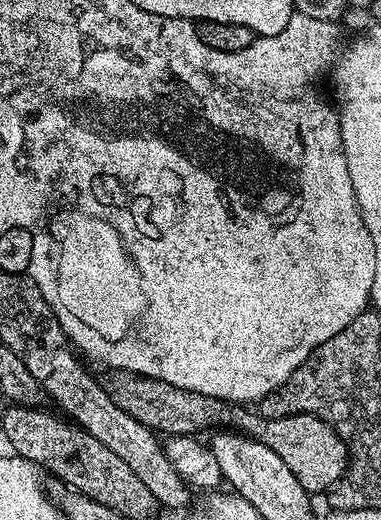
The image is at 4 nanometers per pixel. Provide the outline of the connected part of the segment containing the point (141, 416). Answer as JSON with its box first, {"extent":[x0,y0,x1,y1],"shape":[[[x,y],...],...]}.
{"extent":[106,373,349,493],"shape":[[[130,373],[112,375],[115,376],[112,377],[111,383],[106,384],[106,389],[111,394],[113,405],[117,405],[117,409],[125,409],[129,417],[141,421],[141,425],[151,428],[160,436],[198,436],[203,433],[199,431],[205,430],[206,427],[238,431],[253,441],[261,441],[261,445],[265,445],[268,449],[273,449],[273,453],[277,453],[277,457],[281,457],[281,461],[289,465],[293,477],[301,481],[301,485],[308,493],[327,490],[330,492],[346,476],[349,462],[347,445],[329,424],[316,416],[295,415],[266,419],[250,406],[226,403],[223,399],[193,393],[189,389],[174,387],[153,377]]]}

